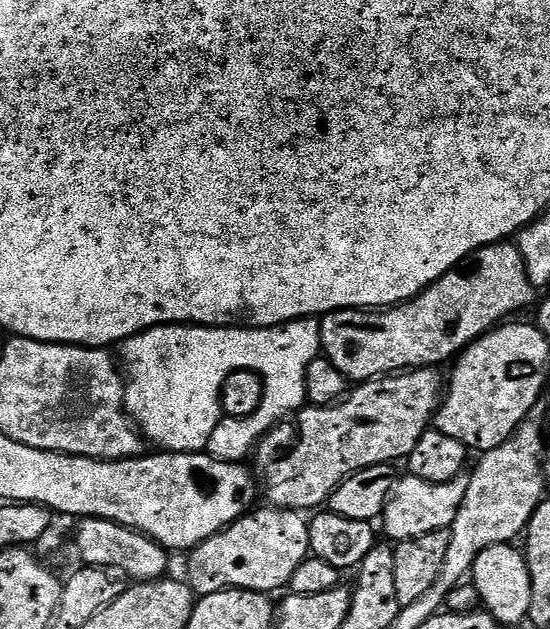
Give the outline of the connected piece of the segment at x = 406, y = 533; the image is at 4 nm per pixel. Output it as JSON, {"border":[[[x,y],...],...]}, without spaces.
{"border":[[[408,474],[397,479],[396,489],[392,497],[388,499],[388,505],[384,508],[382,525],[389,541],[399,542],[418,538],[422,534],[431,532],[443,532],[451,529],[454,518],[458,514],[458,506],[462,506],[462,498],[466,498],[466,486],[468,476],[461,474],[455,476],[450,482],[435,484],[426,482],[422,478]]]}

